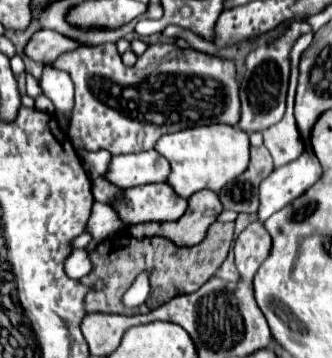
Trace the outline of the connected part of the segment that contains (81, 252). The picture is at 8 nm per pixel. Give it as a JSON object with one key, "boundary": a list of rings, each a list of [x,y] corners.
{"boundary":[[[85,248],[77,249],[75,256],[73,252],[68,256],[68,260],[64,260],[64,270],[68,272],[68,278],[82,278],[88,274],[88,270],[92,270],[92,262],[88,260],[88,252]]]}

